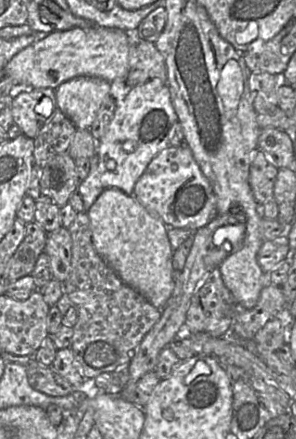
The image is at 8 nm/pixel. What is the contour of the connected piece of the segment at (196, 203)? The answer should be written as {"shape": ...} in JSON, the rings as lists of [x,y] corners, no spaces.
{"shape":[[[187,145],[168,146],[160,151],[135,183],[133,196],[166,226],[195,232],[217,215],[216,197],[212,186]]]}

